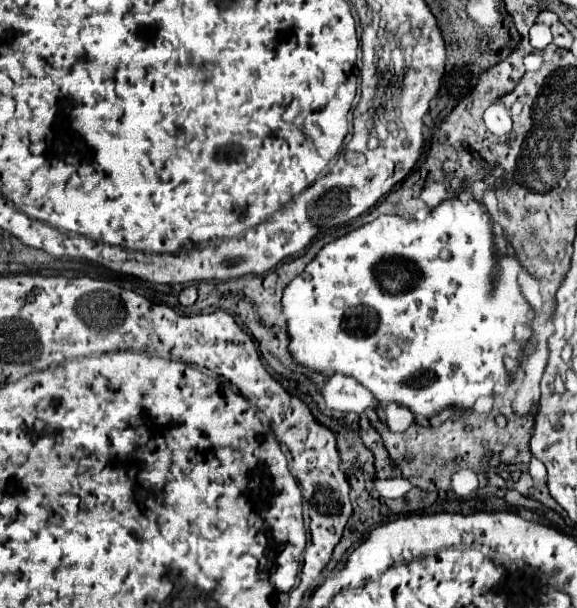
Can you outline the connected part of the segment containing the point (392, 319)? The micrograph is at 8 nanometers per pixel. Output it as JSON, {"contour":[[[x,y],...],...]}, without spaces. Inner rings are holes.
{"contour":[[[448,197],[444,199],[440,205],[436,205],[424,221],[415,218],[398,217],[398,215],[380,215],[378,219],[330,241],[328,245],[324,245],[320,249],[320,253],[306,265],[306,269],[294,277],[282,295],[282,313],[286,317],[286,329],[288,329],[288,353],[292,357],[292,361],[296,365],[302,365],[314,373],[322,373],[322,375],[346,375],[356,379],[360,385],[364,385],[374,399],[378,401],[378,405],[388,405],[388,403],[396,403],[396,405],[404,405],[406,409],[410,409],[414,413],[414,417],[422,417],[428,421],[438,415],[444,409],[460,409],[460,411],[468,411],[474,407],[476,399],[482,395],[494,395],[494,385],[502,383],[508,385],[512,381],[512,373],[506,369],[504,365],[504,357],[512,357],[516,363],[520,363],[522,353],[524,353],[524,345],[520,345],[514,337],[514,327],[522,325],[522,327],[530,327],[530,303],[524,299],[522,295],[522,287],[518,283],[518,275],[524,269],[522,263],[518,261],[516,253],[498,253],[496,251],[496,237],[498,233],[494,231],[494,223],[490,221],[490,215],[484,211],[484,205],[476,199],[470,201],[460,201],[458,197]],[[388,259],[398,259],[398,261],[408,261],[414,263],[420,269],[420,277],[414,279],[414,285],[398,295],[390,295],[386,291],[382,291],[378,279],[376,279],[376,265]]]}

